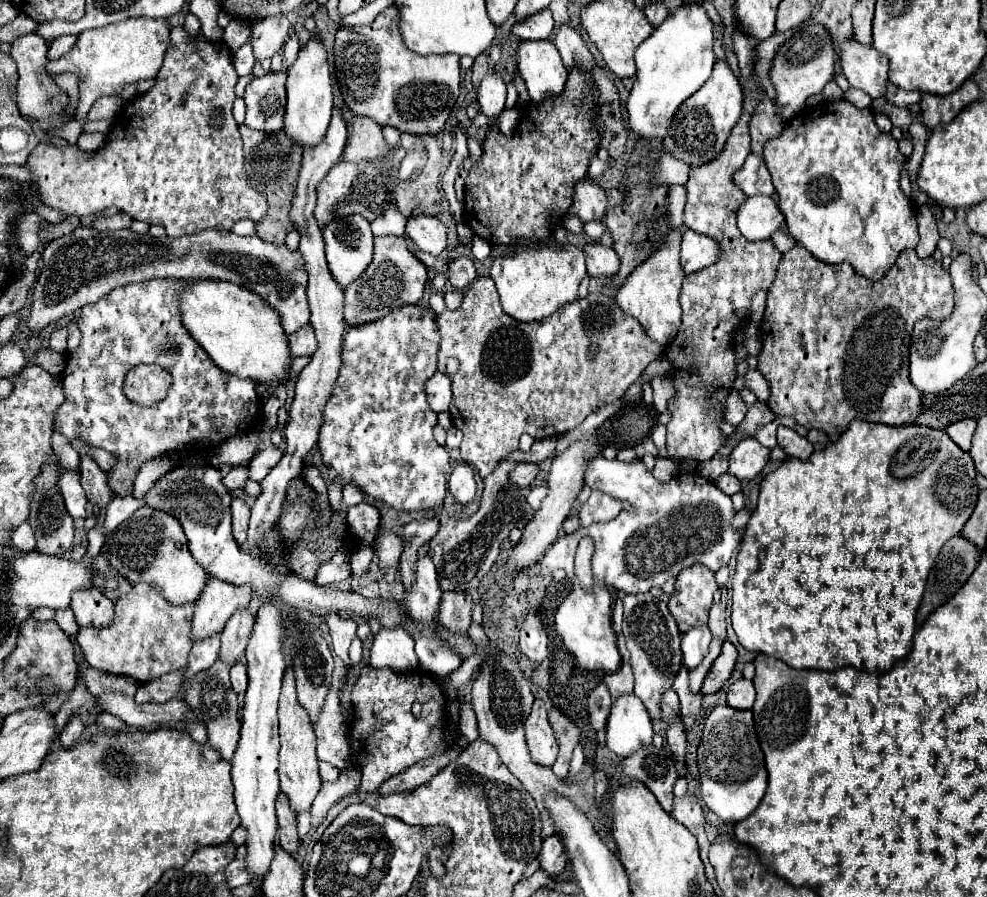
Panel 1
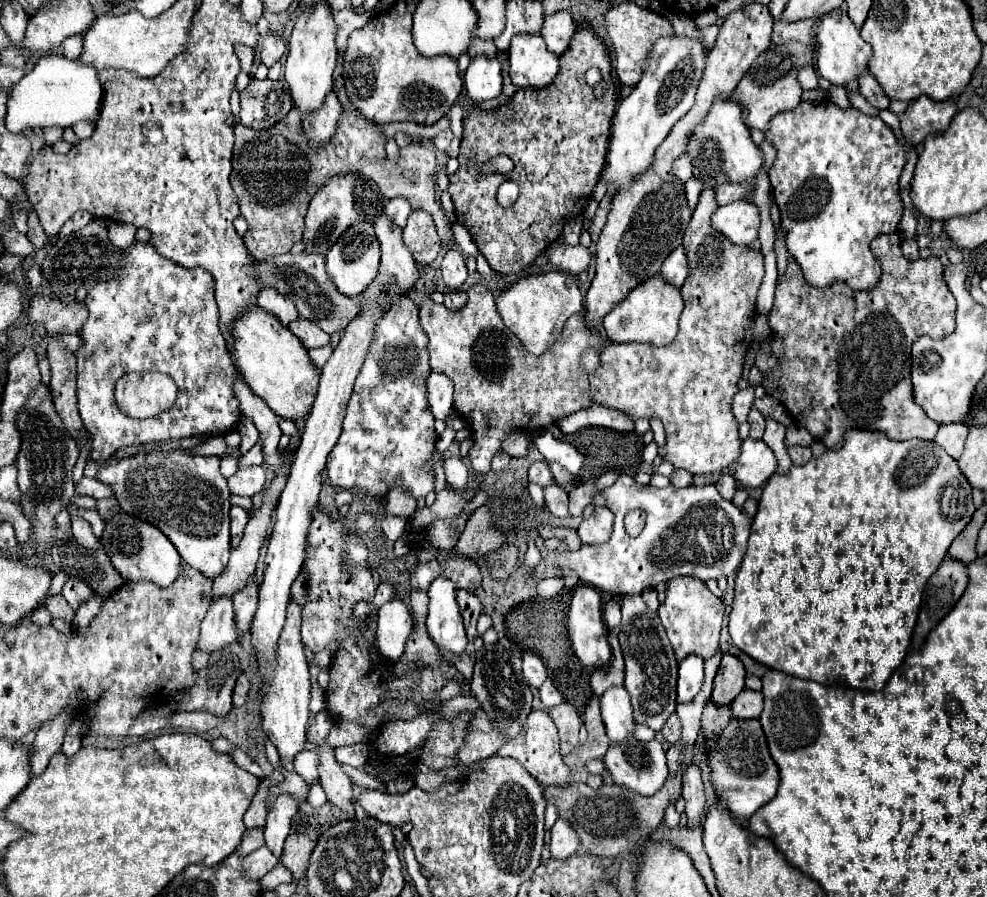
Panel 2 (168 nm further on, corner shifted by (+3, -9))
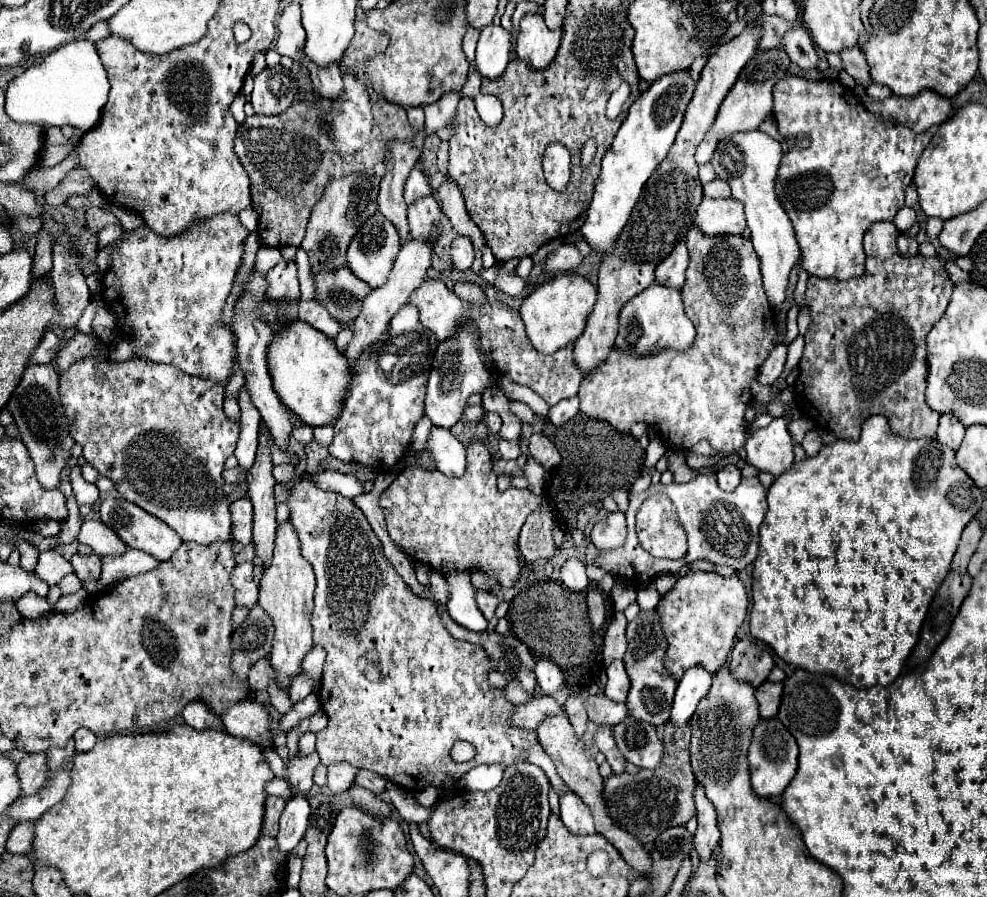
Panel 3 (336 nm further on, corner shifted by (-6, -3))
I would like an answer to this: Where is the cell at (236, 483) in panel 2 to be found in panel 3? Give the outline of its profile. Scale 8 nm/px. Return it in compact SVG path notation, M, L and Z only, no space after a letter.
M291 464L276 465L272 474L277 483L286 483L295 477L295 466Z

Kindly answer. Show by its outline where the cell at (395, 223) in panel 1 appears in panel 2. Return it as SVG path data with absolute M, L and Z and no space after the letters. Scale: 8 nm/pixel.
M392 198L392 200L388 200L384 212L390 218L390 222L394 222L398 228L404 228L406 226L406 218L410 216L412 208L404 198Z

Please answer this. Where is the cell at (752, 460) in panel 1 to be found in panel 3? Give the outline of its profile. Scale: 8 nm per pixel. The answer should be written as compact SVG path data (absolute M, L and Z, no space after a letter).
M775 418L767 428L759 428L745 444L747 462L757 470L779 476L793 464L793 440L787 432L787 420Z

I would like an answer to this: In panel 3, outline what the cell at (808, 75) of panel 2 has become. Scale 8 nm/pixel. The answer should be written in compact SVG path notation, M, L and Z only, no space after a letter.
M789 28L781 36L781 44L779 46L803 70L813 70L817 60L819 60L815 44L813 44L813 40L811 40L811 36L809 36L809 32L805 28Z

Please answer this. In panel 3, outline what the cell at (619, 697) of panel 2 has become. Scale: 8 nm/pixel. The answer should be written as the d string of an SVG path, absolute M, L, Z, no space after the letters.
M611 662L611 666L607 668L607 678L609 680L605 686L605 696L611 698L613 702L625 702L631 682L629 682L623 662Z

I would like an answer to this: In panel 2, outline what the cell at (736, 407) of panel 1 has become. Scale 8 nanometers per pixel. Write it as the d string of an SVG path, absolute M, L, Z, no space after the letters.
M748 386L744 390L740 390L734 400L732 400L732 412L736 416L738 422L746 422L746 416L750 412L750 404L754 402L754 388Z

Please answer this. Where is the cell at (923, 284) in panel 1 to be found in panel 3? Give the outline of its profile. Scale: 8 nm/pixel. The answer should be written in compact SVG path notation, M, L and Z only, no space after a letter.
M875 222L869 226L869 230L865 232L863 236L863 248L866 254L865 256L865 272L863 276L859 278L849 278L849 280L837 280L837 278L831 278L831 280L823 280L823 278L817 278L817 276L811 276L809 282L807 282L807 292L805 292L805 298L803 302L809 302L811 306L811 324L805 332L805 350L803 350L803 358L799 362L799 378L797 378L797 386L795 386L795 404L797 408L807 416L811 418L813 422L833 430L833 434L837 438L845 438L845 440L859 440L859 432L861 432L861 426L863 422L869 418L869 416L875 416L875 414L881 414L889 420L889 426L893 430L893 434L899 434L903 438L933 438L935 436L935 430L937 430L937 422L939 422L939 414L935 410L931 410L927 406L925 400L926 390L926 377L927 377L927 362L926 362L926 336L929 334L929 330L933 328L933 324L945 314L945 308L949 304L949 298L951 298L951 290L953 290L953 282L949 280L949 274L945 270L945 258L939 258L939 256L933 256L933 258L923 258L923 256L915 256L915 258L903 258L899 256L897 252L897 246L895 246L895 240L899 236L899 230L895 228L893 222Z

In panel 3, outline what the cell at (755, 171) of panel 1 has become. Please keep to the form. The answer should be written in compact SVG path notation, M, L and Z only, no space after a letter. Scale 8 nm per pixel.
M715 178L713 182L703 186L703 196L709 196L709 198L729 198L731 190L729 190L727 182L723 182L721 178Z

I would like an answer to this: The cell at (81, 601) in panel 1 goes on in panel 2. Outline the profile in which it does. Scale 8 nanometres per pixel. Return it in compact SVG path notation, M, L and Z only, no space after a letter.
M68 578L66 586L62 588L62 596L70 604L70 608L76 610L80 604L84 604L84 600L90 600L90 596L94 596L94 592L80 578Z

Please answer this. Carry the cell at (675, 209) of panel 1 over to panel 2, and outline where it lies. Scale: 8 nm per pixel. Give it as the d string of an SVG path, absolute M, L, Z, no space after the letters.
M692 178L692 180L688 180L688 184L684 188L686 188L686 202L688 202L690 210L694 210L696 204L698 204L698 196L700 196L700 190L702 190L702 182L698 182L696 178Z

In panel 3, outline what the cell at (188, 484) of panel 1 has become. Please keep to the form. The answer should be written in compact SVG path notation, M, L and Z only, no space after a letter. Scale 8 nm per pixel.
M87 356L87 358L79 358L77 362L71 364L71 368L63 370L61 372L61 378L59 378L59 394L61 394L61 404L63 404L63 410L65 410L65 418L71 420L69 422L69 432L71 436L75 438L75 442L79 442L83 446L83 456L87 458L87 462L101 474L101 476L107 476L115 482L115 488L117 492L141 506L143 510L147 510L149 514L153 514L155 518L163 520L169 528L173 528L181 540L189 540L189 542L197 542L197 544L211 544L215 540L221 540L221 542L227 542L231 538L231 514L229 514L229 504L225 500L225 490L223 490L223 478L221 478L221 472L223 472L223 464L225 460L233 454L235 450L235 442L239 438L239 420L233 420L229 418L225 412L223 412L223 396L225 396L225 384L217 384L217 382L211 382L211 380L203 380L203 378L197 378L197 376L189 376L185 372L181 372L179 368L175 366L169 366L169 364L157 364L157 362L151 362L151 360L145 360L145 358L139 358L139 356L133 356L129 360L123 360L123 362L111 362L111 360L101 360L99 356Z

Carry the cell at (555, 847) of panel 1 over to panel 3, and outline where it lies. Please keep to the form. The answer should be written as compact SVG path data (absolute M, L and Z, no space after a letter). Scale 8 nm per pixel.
M565 788L565 794L559 796L559 808L561 808L561 820L571 834L579 836L595 834L591 810L575 792L571 792L571 788Z

